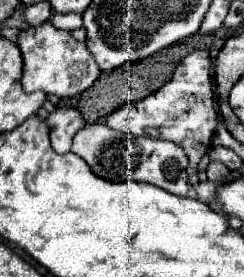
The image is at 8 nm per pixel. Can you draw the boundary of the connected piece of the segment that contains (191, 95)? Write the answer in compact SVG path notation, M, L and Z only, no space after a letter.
M199 49L193 51L175 71L169 83L165 83L161 89L157 89L153 95L125 103L113 113L109 113L103 119L105 125L111 129L131 133L131 135L143 135L143 137L155 137L155 139L169 139L185 151L189 159L187 175L189 179L197 177L197 165L201 157L209 151L211 139L217 127L217 111L215 111L215 97L211 87L211 59L209 53Z

